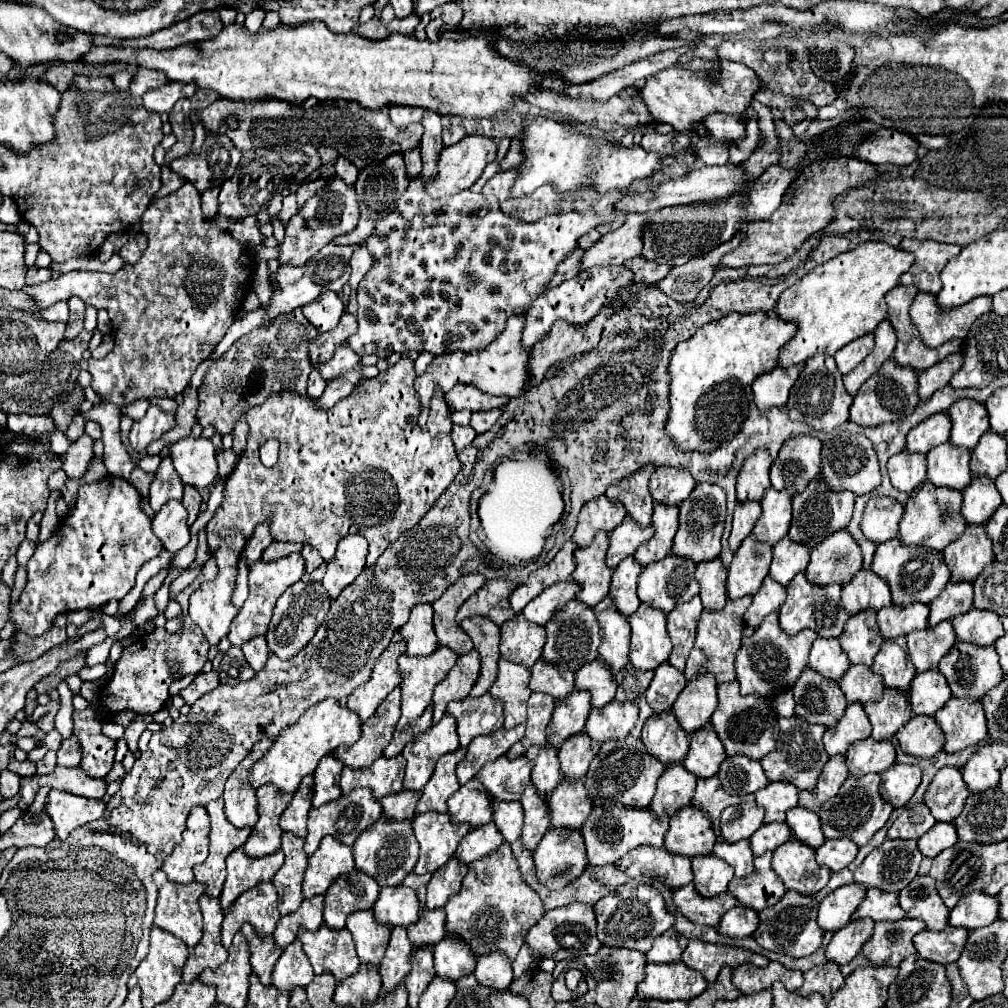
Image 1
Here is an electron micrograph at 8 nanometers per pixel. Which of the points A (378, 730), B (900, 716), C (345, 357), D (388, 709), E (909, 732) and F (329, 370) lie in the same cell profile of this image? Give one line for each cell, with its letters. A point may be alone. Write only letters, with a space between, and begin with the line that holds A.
A D
B
C F
E

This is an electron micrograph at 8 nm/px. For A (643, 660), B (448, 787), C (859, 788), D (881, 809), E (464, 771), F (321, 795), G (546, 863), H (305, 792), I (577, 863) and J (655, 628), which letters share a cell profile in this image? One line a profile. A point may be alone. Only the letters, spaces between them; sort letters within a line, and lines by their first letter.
A J
B
C D
E
F
G I
H

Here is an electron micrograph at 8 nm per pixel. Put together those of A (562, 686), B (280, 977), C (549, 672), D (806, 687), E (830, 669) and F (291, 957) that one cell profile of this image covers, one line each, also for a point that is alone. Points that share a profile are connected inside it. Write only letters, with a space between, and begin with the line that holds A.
A C
B F
D
E

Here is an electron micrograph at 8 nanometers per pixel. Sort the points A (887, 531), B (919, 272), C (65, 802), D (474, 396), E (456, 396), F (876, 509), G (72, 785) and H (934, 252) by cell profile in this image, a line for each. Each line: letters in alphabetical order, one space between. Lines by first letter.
A F
B H
C
D E
G

